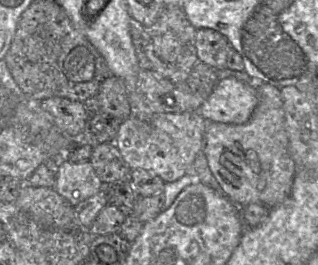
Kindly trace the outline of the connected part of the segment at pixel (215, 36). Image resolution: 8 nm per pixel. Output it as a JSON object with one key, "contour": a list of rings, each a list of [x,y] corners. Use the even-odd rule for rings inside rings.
{"contour":[[[208,28],[197,29],[195,38],[198,62],[205,63],[216,70],[226,69],[227,57],[232,49],[227,38]]]}

